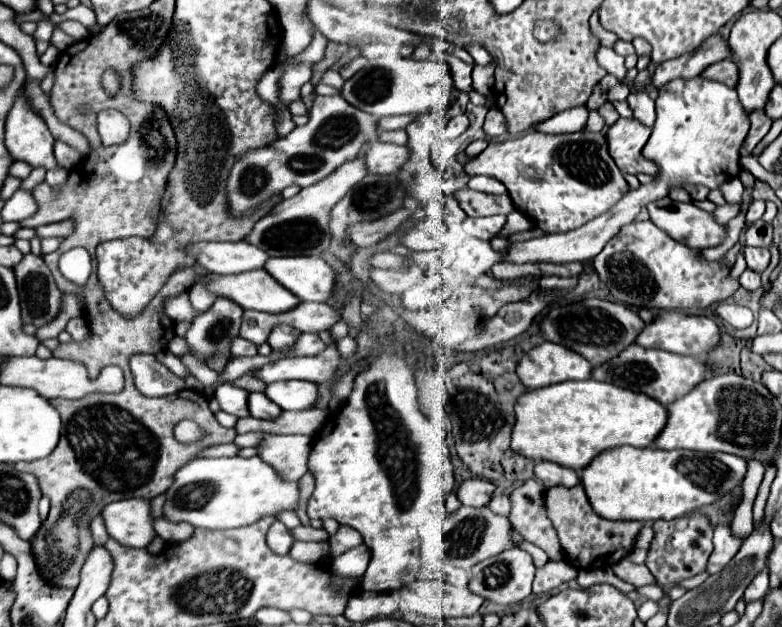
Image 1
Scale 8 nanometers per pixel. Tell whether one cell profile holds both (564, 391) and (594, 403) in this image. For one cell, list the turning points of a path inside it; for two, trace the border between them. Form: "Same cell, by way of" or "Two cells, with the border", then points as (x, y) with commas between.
Same cell, by way of (573, 405), (595, 401)

